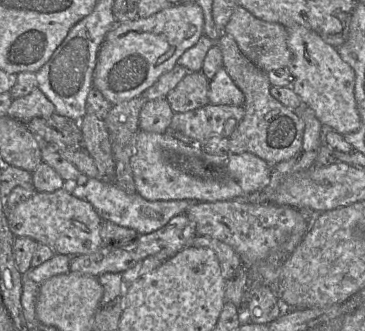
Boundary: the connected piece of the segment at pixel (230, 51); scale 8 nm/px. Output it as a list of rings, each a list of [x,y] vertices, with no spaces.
[[[222,32],[216,41],[222,53],[223,68],[244,94],[245,114],[228,137],[229,151],[232,153],[249,152],[275,165],[297,155],[303,142],[304,123],[299,110],[284,106],[270,93],[271,83],[268,73],[252,63],[239,49],[236,41]]]

